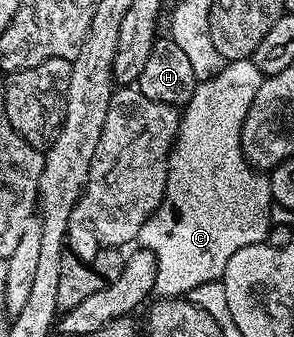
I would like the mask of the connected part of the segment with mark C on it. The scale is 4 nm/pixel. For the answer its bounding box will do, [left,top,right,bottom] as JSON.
[137,60,272,298]

